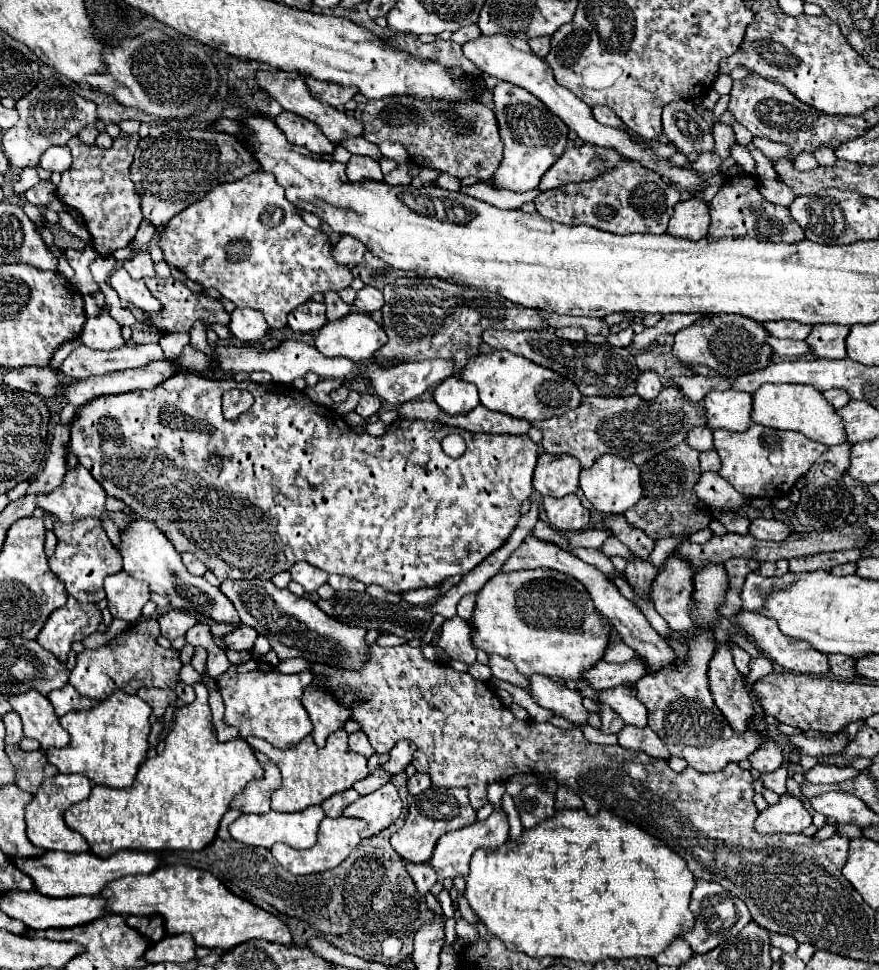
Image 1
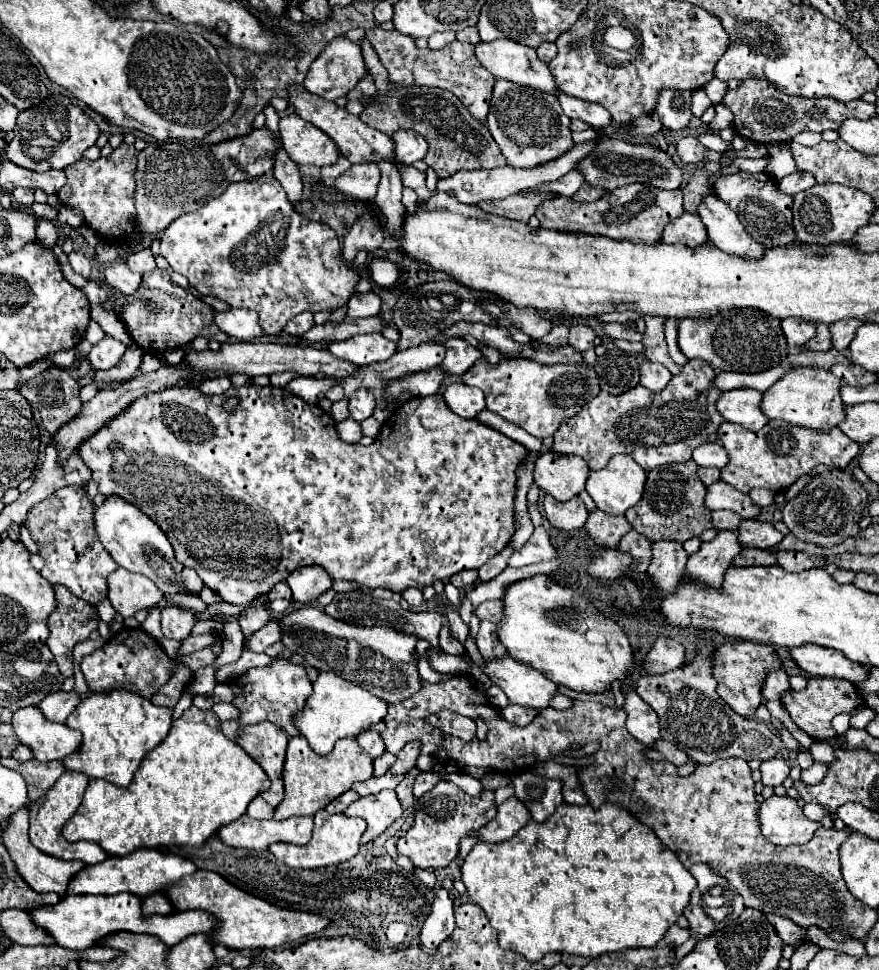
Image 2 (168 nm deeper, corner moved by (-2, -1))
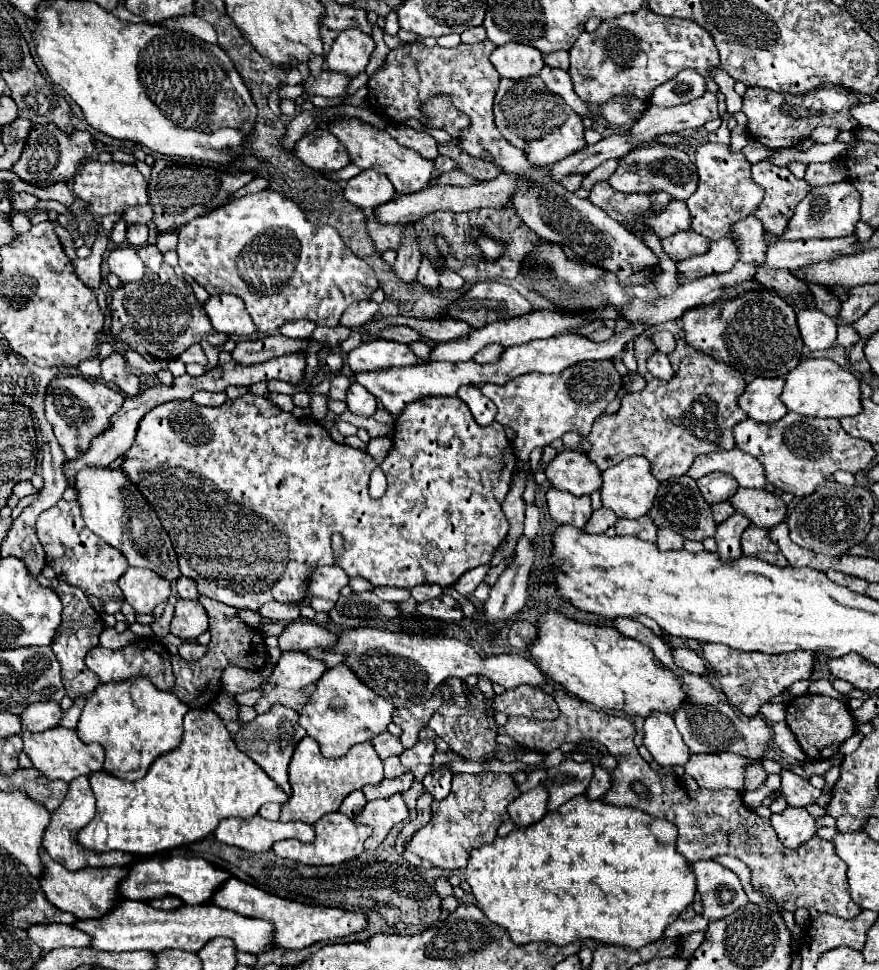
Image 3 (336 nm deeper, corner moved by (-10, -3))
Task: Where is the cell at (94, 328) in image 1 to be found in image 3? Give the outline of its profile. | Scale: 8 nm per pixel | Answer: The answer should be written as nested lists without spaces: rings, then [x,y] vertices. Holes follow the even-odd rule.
[[[113,352],[101,362],[101,376],[105,378],[105,382],[115,382],[129,396],[139,394],[139,378],[129,372],[121,352]]]

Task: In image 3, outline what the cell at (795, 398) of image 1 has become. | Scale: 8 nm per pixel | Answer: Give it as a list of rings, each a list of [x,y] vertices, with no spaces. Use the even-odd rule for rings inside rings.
[[[803,360],[787,374],[781,402],[787,410],[815,418],[845,418],[861,412],[859,380],[833,360]]]

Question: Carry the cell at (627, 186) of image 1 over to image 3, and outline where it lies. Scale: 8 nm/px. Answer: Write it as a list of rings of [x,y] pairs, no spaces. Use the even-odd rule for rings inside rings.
[[[671,200],[661,212],[655,212],[653,208],[647,210],[647,214],[639,218],[639,228],[633,228],[631,232],[643,240],[645,232],[653,230],[655,236],[663,240],[667,236],[673,236],[679,230],[687,230],[689,226],[691,226],[691,218],[689,218],[685,202]]]

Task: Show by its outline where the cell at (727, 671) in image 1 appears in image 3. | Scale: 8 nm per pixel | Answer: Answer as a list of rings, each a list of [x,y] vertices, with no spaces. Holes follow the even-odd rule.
[[[703,644],[703,658],[711,664],[729,704],[739,708],[745,716],[757,716],[761,706],[779,696],[781,690],[789,688],[797,680],[809,678],[813,666],[813,652],[795,650],[783,656],[767,656],[765,652],[739,652],[725,644]]]

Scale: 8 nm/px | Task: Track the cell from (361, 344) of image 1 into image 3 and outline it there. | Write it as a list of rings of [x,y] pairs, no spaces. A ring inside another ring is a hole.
[[[363,340],[355,350],[347,354],[347,364],[353,372],[391,366],[411,366],[417,362],[417,356],[409,350],[407,344],[391,340]]]

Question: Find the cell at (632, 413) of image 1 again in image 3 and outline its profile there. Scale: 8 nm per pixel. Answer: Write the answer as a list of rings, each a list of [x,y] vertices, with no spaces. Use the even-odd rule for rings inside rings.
[[[693,352],[683,358],[673,380],[663,382],[651,378],[641,392],[623,396],[619,410],[599,416],[589,436],[569,432],[561,440],[565,448],[587,454],[599,470],[607,470],[633,454],[645,456],[651,462],[651,474],[657,480],[667,480],[687,474],[699,454],[735,448],[733,426],[745,420],[745,414],[737,406],[737,396],[743,390],[745,378],[739,370],[711,356],[703,356],[703,352]],[[583,440],[589,440],[589,452],[581,448]]]

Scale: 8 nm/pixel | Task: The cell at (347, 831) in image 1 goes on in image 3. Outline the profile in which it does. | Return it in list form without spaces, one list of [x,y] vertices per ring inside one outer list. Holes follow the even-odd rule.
[[[331,812],[319,818],[315,824],[317,838],[311,844],[303,844],[299,840],[283,840],[273,846],[273,852],[281,858],[295,860],[301,864],[313,864],[313,866],[325,866],[325,864],[341,864],[345,860],[351,860],[363,852],[363,842],[371,836],[371,828],[365,824],[355,824],[351,818],[347,818],[341,812]]]

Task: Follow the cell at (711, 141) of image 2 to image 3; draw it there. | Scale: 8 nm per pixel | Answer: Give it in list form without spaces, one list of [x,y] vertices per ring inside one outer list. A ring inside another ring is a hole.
[[[749,142],[749,144],[743,148],[743,154],[747,154],[747,160],[749,160],[751,164],[755,164],[755,162],[763,160],[765,156],[769,156],[769,148],[763,146],[763,144],[759,144],[759,142]]]

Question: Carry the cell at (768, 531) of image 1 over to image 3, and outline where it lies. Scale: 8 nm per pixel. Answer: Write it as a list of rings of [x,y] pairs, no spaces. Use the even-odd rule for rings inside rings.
[[[749,526],[743,532],[741,538],[741,546],[743,546],[743,554],[759,554],[759,552],[779,552],[779,546],[769,538],[769,530],[759,528],[759,526]]]

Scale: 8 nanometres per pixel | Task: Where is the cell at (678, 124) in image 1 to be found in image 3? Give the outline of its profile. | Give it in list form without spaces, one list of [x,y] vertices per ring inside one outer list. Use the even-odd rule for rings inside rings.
[[[683,70],[669,82],[655,88],[651,96],[651,104],[655,106],[679,106],[689,104],[691,100],[705,94],[705,80],[699,72]]]

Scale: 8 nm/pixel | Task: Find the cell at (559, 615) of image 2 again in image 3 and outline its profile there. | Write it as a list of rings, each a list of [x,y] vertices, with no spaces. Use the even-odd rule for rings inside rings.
[[[559,610],[541,614],[537,628],[539,640],[531,644],[535,664],[567,692],[601,710],[623,710],[629,716],[649,716],[653,710],[671,714],[685,698],[677,676],[663,668],[645,644],[615,632],[615,628],[583,624]]]

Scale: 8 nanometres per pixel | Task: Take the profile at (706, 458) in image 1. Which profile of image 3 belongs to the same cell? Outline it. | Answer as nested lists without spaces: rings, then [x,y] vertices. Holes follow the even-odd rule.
[[[713,472],[713,474],[707,474],[707,476],[699,478],[697,486],[699,486],[701,494],[705,496],[705,500],[709,504],[725,502],[739,488],[739,484],[733,476],[727,476],[727,474],[721,474],[721,472]]]

